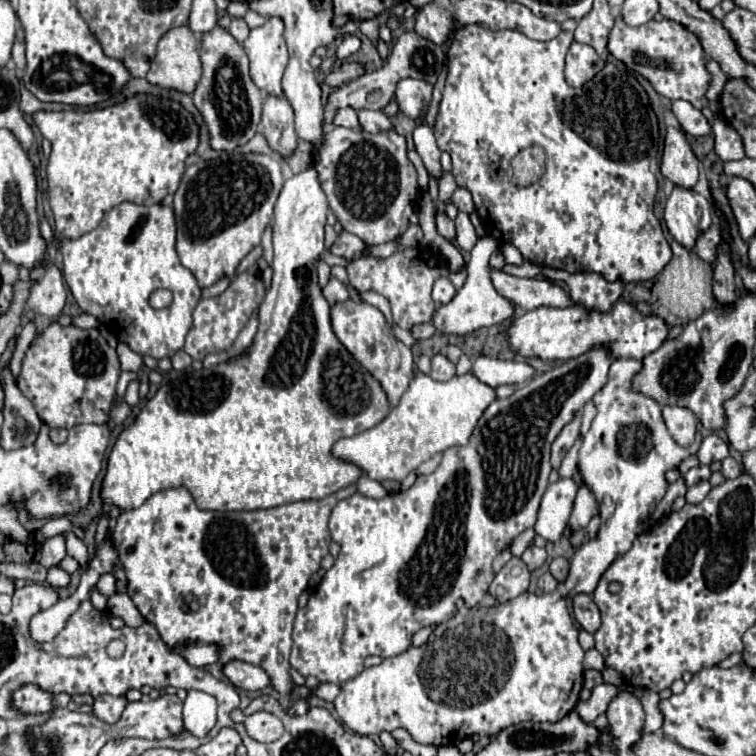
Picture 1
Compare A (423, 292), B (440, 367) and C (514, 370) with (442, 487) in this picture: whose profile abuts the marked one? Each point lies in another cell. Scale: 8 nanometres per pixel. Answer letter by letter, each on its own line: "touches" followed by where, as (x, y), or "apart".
A: apart
B: apart
C: touches (528, 379)

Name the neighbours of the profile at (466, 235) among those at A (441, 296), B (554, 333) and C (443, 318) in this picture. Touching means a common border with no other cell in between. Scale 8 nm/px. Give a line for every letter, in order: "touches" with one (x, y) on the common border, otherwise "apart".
A: apart
B: apart
C: touches (474, 243)

